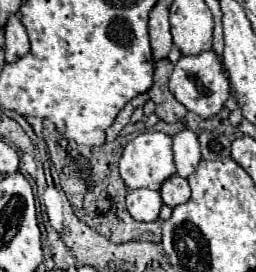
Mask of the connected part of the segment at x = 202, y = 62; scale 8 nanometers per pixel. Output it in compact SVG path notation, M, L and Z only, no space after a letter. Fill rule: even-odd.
M204 50L194 56L184 54L178 60L178 64L174 66L174 72L170 76L170 90L178 102L182 102L190 112L194 112L202 118L216 116L224 108L226 100L230 98L230 82L222 68L222 62L214 50Z

